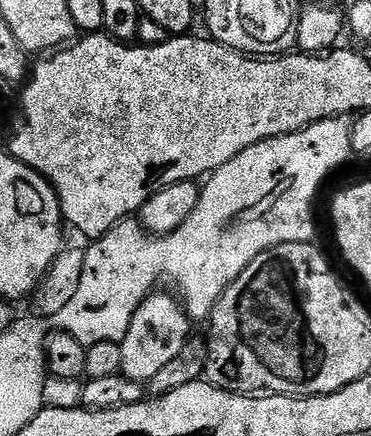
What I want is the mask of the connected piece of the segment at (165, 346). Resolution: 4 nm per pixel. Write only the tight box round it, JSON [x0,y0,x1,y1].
[121,293,192,385]

